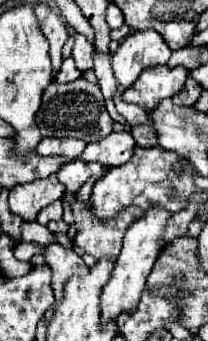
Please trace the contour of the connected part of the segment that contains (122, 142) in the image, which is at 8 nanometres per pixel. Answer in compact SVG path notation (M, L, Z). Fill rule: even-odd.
M112 131L108 137L88 143L78 159L86 161L86 163L98 161L106 167L118 167L118 165L124 165L132 157L134 147L136 147L136 143L130 133Z

